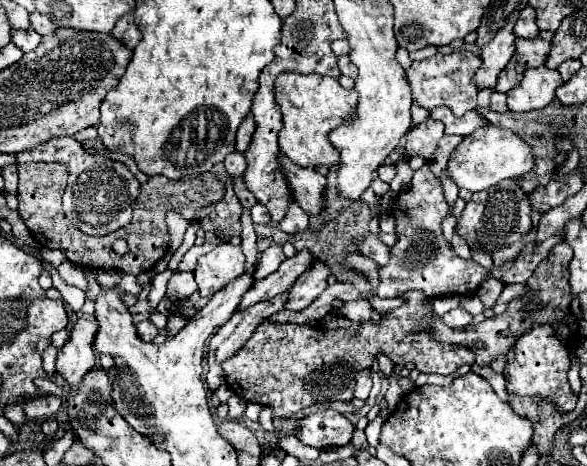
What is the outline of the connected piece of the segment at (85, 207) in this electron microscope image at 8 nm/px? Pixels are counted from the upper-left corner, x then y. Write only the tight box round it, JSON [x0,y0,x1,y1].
[16,136,140,236]

